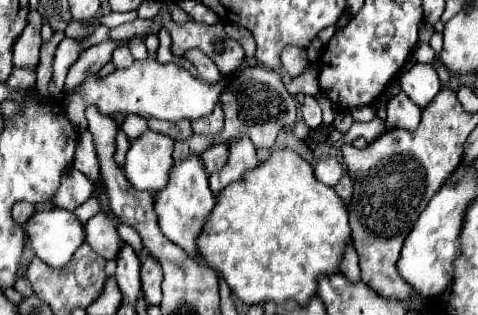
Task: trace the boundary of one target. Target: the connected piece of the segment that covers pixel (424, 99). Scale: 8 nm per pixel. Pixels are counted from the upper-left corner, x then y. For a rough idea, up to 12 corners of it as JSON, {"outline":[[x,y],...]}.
{"outline":[[413,64],[399,86],[419,108],[441,90],[429,64]]}

